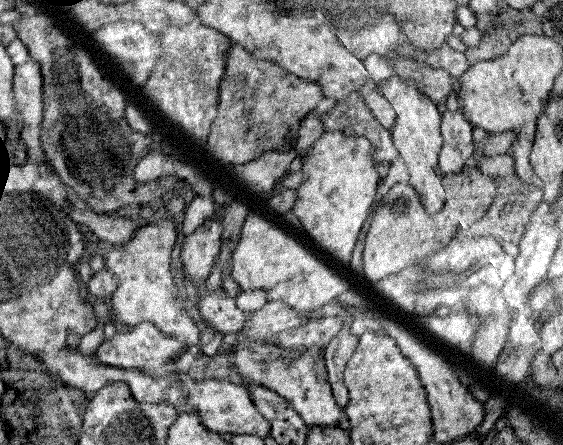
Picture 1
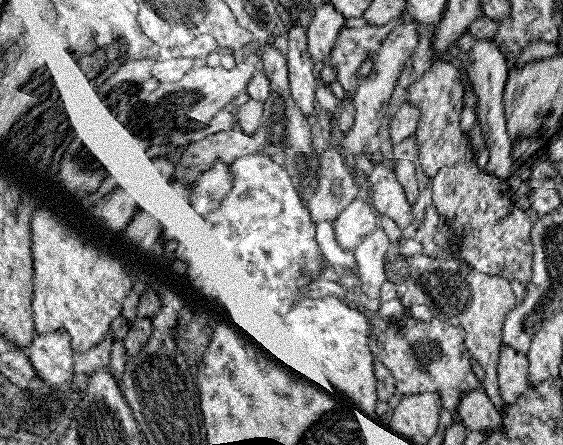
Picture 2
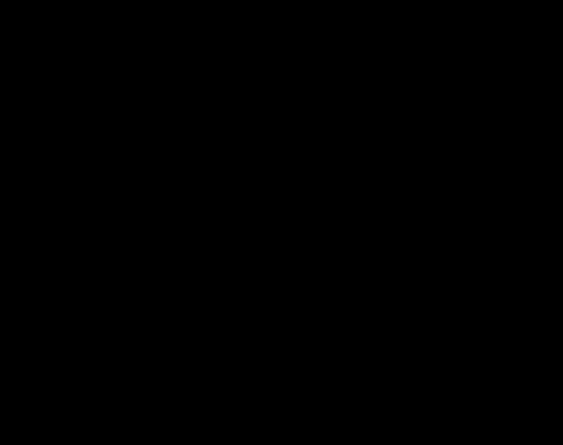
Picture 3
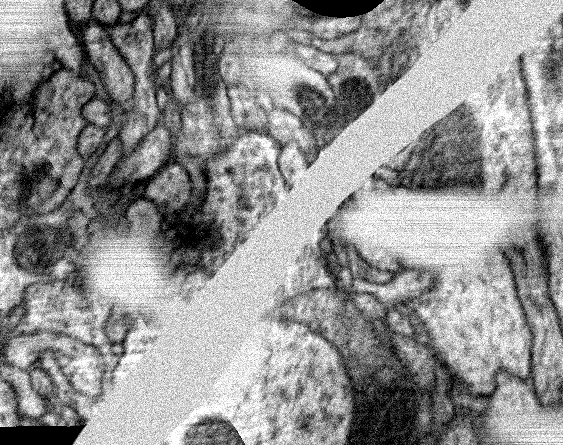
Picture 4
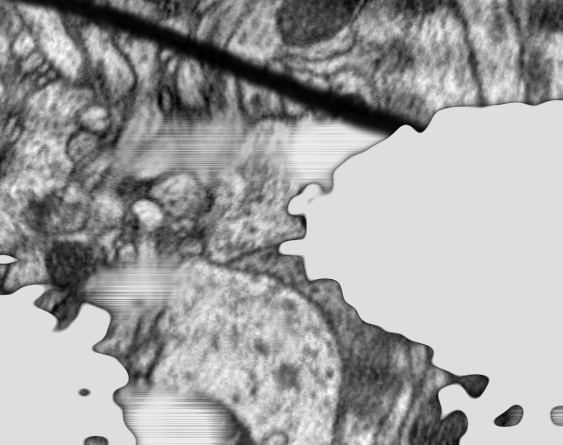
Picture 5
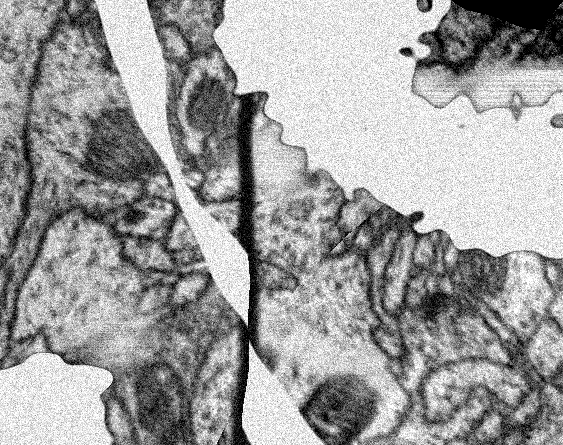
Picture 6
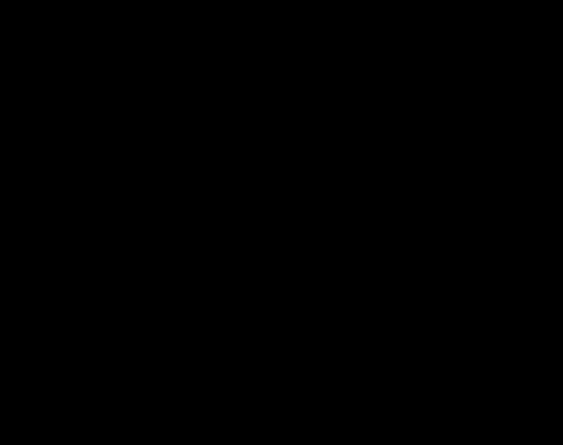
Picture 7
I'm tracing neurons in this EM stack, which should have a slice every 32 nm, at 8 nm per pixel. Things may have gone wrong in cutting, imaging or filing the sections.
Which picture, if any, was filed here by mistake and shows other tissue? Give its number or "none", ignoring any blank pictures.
1

